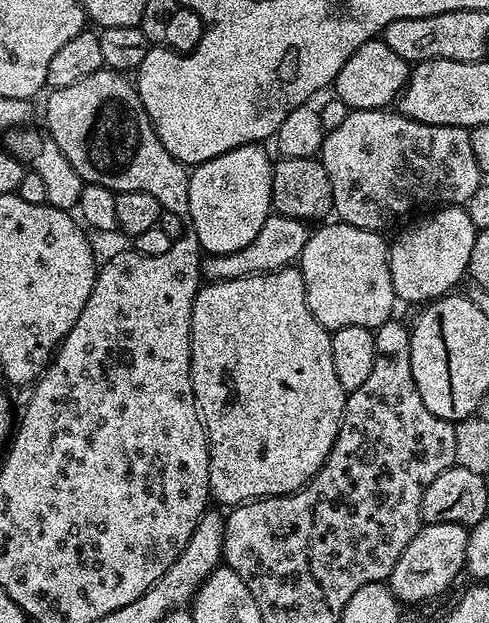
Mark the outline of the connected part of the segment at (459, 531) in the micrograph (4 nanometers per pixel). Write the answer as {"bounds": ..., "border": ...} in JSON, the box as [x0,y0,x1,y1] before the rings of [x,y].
{"bounds":[388,523,469,606],"border":[[[460,523],[423,524],[422,528],[404,547],[404,555],[396,559],[396,567],[390,572],[388,586],[403,606],[418,605],[438,597],[458,576],[463,576],[468,555],[469,528]]]}

